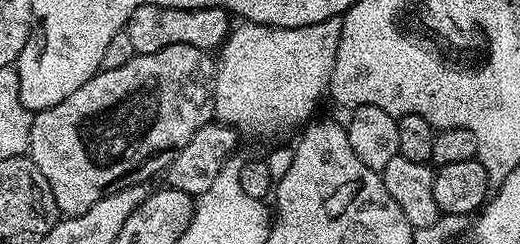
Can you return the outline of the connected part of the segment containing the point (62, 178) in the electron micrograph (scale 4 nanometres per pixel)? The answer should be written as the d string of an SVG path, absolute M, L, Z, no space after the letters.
M173 44L161 52L136 54L133 60L129 60L129 64L125 64L121 68L100 70L98 74L85 80L85 84L81 84L81 88L77 88L77 92L73 92L73 96L65 96L65 100L61 100L61 104L53 104L49 108L38 111L31 120L29 157L35 161L37 168L41 168L41 176L45 176L45 180L49 180L49 188L53 188L53 200L57 200L60 215L83 214L90 206L97 204L97 200L101 200L115 190L146 183L148 181L146 178L151 178L154 174L162 175L176 152L185 148L185 144L189 144L189 140L193 140L197 128L201 128L206 122L215 118L215 63L216 59L208 51L193 48L189 44Z

